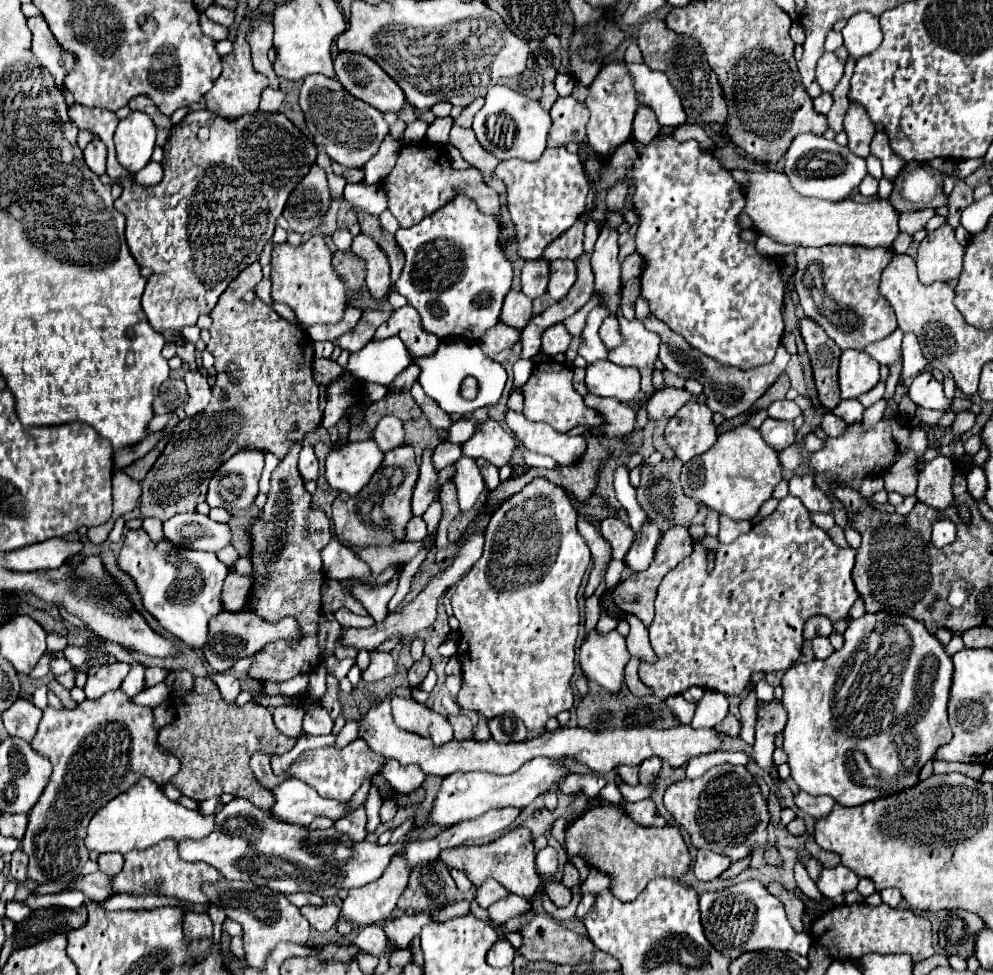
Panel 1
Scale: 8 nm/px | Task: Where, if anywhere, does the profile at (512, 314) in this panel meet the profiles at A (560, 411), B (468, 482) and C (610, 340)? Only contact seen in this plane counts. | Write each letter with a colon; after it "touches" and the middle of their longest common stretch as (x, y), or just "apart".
A: apart
B: apart
C: apart

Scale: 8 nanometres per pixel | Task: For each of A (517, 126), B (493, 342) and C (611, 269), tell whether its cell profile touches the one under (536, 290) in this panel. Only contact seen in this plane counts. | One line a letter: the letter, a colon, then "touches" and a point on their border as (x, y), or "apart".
A: apart
B: apart
C: apart

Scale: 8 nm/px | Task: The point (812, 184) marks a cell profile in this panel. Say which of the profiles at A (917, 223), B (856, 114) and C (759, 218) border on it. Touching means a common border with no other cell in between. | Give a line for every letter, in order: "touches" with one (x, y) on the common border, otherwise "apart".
A: apart
B: touches (856, 153)
C: touches (805, 195)

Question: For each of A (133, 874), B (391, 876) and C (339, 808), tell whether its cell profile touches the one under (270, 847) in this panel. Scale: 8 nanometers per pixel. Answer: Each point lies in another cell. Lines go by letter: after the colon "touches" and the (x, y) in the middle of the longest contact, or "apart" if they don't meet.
A: touches (198, 860)
B: touches (376, 878)
C: touches (286, 820)

